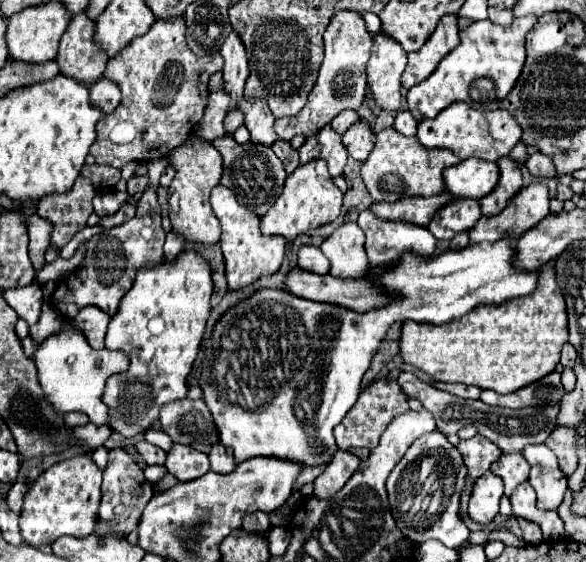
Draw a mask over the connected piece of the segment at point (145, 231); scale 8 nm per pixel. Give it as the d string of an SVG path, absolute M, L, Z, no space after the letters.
M156 158L156 160L148 162L150 186L144 192L144 196L140 198L136 216L132 220L124 222L122 226L104 230L102 234L98 234L90 242L86 242L86 246L88 246L86 258L66 280L62 280L58 284L56 292L52 294L52 304L62 316L76 316L78 310L84 306L96 306L102 312L114 316L122 296L134 284L136 272L144 266L156 266L156 264L164 262L162 246L164 246L166 234L160 224L160 204L156 198L156 186L158 186L160 174L164 172L166 166L168 166L166 158L160 158L160 160Z

